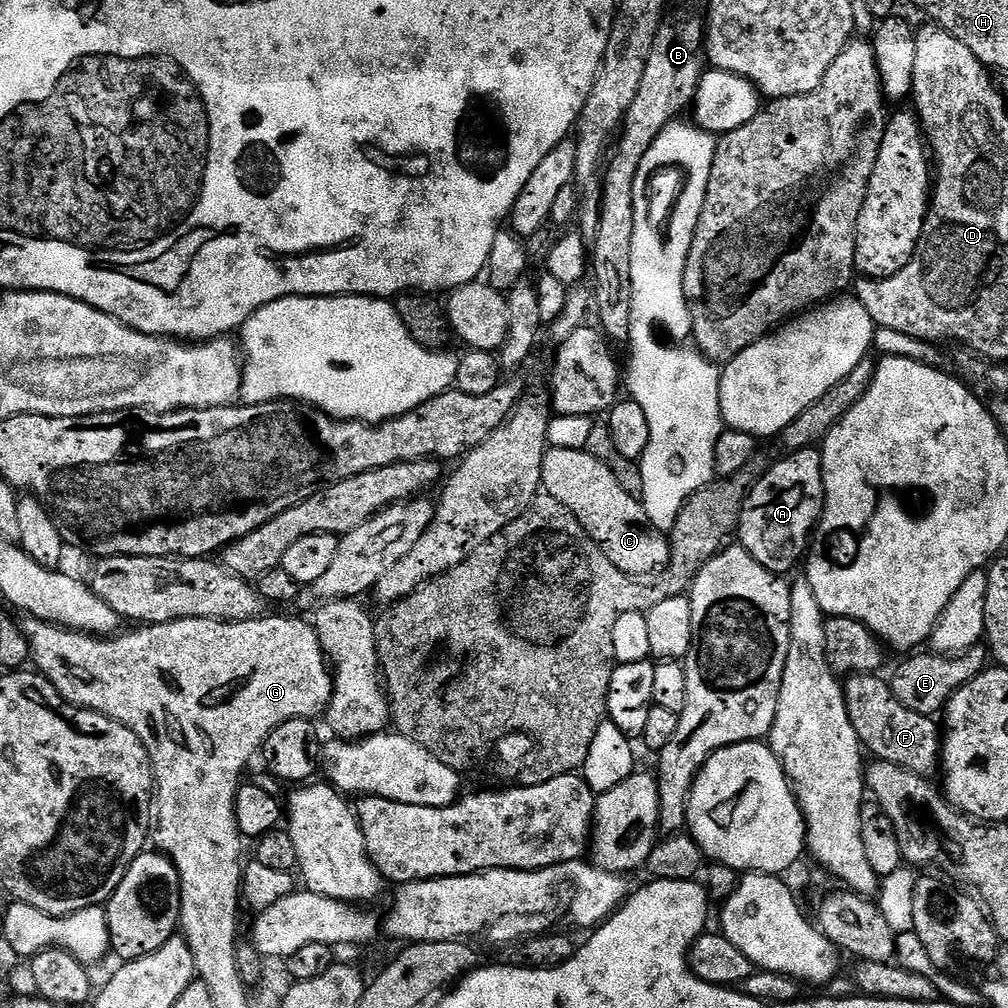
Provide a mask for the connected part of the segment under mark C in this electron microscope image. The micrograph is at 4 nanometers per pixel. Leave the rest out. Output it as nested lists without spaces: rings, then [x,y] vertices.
[[[549,447],[544,454],[540,482],[543,491],[558,502],[562,502],[562,506],[566,506],[566,510],[570,510],[570,514],[578,518],[578,522],[590,539],[600,547],[602,554],[606,554],[606,558],[610,558],[610,562],[614,562],[614,566],[618,566],[618,570],[622,570],[627,576],[652,578],[655,572],[663,573],[672,563],[672,545],[669,537],[657,530],[654,522],[650,522],[643,503],[626,494],[626,490],[622,488],[610,467],[604,465],[598,458],[592,457],[585,449]]]

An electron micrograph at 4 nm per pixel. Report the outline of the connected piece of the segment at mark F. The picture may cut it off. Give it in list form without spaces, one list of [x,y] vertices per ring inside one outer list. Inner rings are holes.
[[[854,675],[849,676],[843,681],[844,698],[846,700],[846,710],[850,714],[850,722],[858,734],[861,745],[875,759],[894,762],[894,766],[902,766],[919,776],[929,778],[937,775],[938,769],[942,764],[942,728],[933,717],[923,716],[898,702],[898,698],[892,693],[892,685],[887,679],[879,680],[879,675],[871,676]]]

